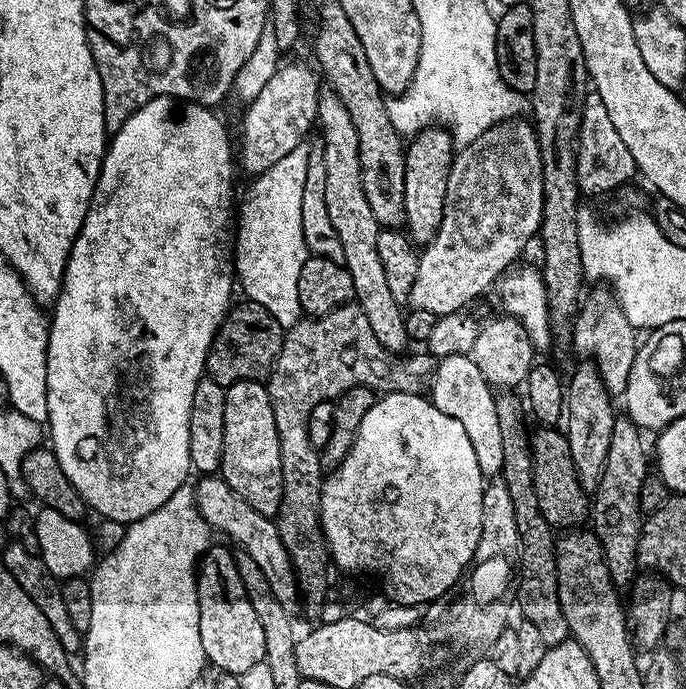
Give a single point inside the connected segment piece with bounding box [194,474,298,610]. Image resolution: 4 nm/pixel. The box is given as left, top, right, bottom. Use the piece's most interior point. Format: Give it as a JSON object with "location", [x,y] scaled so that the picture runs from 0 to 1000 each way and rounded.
{"location":[322,737]}

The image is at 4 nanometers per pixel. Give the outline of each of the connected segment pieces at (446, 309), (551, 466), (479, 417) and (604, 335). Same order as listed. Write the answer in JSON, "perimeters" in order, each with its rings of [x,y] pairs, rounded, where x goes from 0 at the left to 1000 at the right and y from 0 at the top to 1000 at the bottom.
{"perimeters":[[[[748,171],[710,186],[660,225],[644,328],[638,328],[638,340],[625,354],[617,356],[612,366],[609,403],[603,403],[598,431],[599,446],[627,450],[627,456],[636,460],[681,448],[687,435],[697,434],[748,388],[746,377],[755,376],[758,364],[778,348],[792,319],[793,254],[780,184],[768,173]]],[[[787,618],[773,633],[776,646],[776,687],[778,688],[778,717],[784,717],[784,740],[790,740],[790,752],[816,769],[834,769],[853,759],[860,743],[860,720],[845,702],[843,688],[837,682],[837,671],[831,665],[831,642],[827,631],[810,618]]],[[[687,515],[650,517],[637,527],[627,579],[633,589],[638,589],[638,595],[644,595],[644,601],[656,601],[656,607],[673,612],[673,624],[679,624],[679,636],[685,636],[685,647],[691,647],[691,665],[697,665],[697,676],[707,694],[727,692],[735,678],[735,660],[723,575],[719,559],[703,549],[703,537],[697,537]]],[[[869,415],[863,425],[850,431],[845,451],[834,472],[832,504],[847,511],[869,530],[878,554],[889,572],[908,572],[918,552],[918,531],[924,531],[930,504],[930,482],[913,462],[898,428],[885,415]]]]}

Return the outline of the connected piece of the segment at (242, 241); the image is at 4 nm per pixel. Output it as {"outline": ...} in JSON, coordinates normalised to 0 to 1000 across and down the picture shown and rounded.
{"outline":[[[440,208],[430,212],[429,218],[423,219],[423,224],[415,225],[407,231],[405,235],[399,237],[385,251],[372,257],[372,264],[363,284],[362,292],[356,298],[348,298],[347,302],[347,329],[341,337],[341,395],[347,402],[347,412],[356,417],[356,424],[366,440],[375,441],[376,444],[388,444],[388,450],[394,450],[394,456],[399,456],[399,467],[405,467],[417,479],[426,476],[433,467],[440,463],[440,454],[437,450],[437,440],[434,438],[434,398],[440,398],[440,386],[450,374],[450,363],[446,357],[446,345],[440,340],[440,274],[446,271],[446,241],[449,239],[449,218],[450,210]]]}

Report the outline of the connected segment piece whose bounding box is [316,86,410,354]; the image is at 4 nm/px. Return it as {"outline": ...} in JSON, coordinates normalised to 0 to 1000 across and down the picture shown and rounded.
{"outline":[[[468,126],[462,139],[462,168],[465,184],[472,184],[472,234],[475,235],[475,305],[481,311],[481,322],[487,322],[487,334],[493,334],[493,345],[499,351],[501,388],[510,392],[510,403],[516,403],[516,435],[525,443],[539,467],[539,479],[545,479],[545,491],[567,512],[579,514],[598,499],[592,479],[592,457],[585,437],[569,427],[569,415],[563,409],[563,398],[557,393],[557,379],[551,370],[551,340],[555,325],[545,316],[545,305],[539,305],[539,293],[534,293],[534,276],[528,270],[528,241],[522,218],[522,189],[516,189],[516,176],[510,173],[499,142],[484,126]]]}

